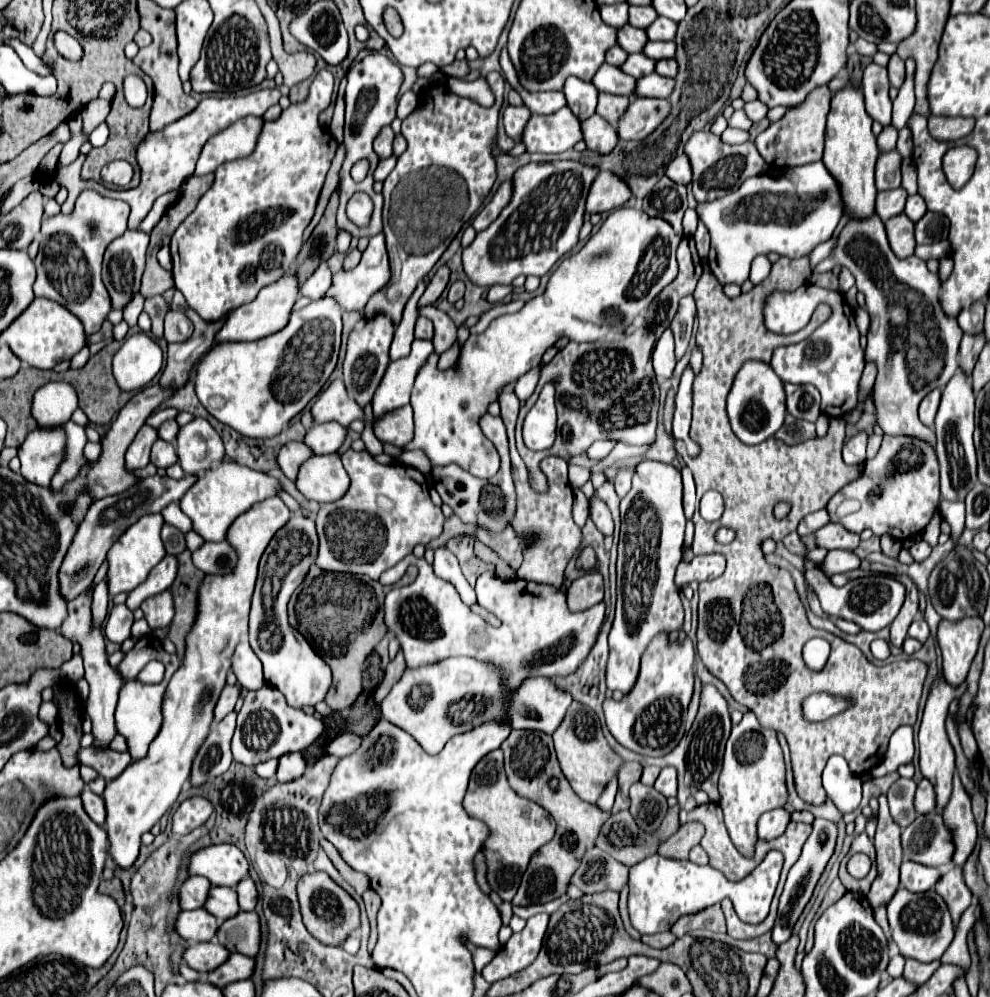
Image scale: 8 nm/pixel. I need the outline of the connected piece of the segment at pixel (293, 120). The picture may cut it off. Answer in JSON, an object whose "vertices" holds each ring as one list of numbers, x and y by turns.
{"vertices":[[327,69,319,71,309,87,307,99,289,105,279,115,279,119,263,123,253,153,245,159,223,163,215,171,215,183,201,197,199,209,177,227,171,239,175,287,179,287,187,305,205,321,217,321,223,313,253,301,261,287,279,279,279,275,291,267,297,253,301,251,301,235,315,213,317,197,321,193,331,159,337,151,335,139,331,139,331,133,325,131,317,121,319,113,327,109,331,102,333,87,334,76]]}

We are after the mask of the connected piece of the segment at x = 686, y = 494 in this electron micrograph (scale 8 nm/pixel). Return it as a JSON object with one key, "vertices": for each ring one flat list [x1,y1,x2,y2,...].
{"vertices":[[683,465,681,467,681,479,683,479,683,509,685,509,685,517,687,521,693,517,697,499,695,499,695,483,693,483,693,475,691,471]]}

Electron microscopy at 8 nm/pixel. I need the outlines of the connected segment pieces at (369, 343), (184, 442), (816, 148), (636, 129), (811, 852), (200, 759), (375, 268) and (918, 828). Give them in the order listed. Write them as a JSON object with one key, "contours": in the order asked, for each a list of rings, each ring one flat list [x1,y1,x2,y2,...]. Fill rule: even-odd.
{"contours":[[[379,313,371,319,363,317,361,327,353,329,349,335,347,353,345,353,345,361,343,361,343,381,345,381,349,395,361,407,365,407,373,399,373,393,375,393,377,385,381,383,383,373,389,365,389,345,393,339,393,331,395,331,395,325,393,325,391,317,385,313]],[[195,417,179,429,175,449,179,465,187,475,203,475,213,463,221,463,225,455,223,441,203,417]],[[825,85,813,89,803,103,787,109,787,113,779,121,771,123,763,133,757,135,755,147,761,153,761,157,769,163,769,167,795,167,819,161,823,157,823,131,831,95,833,93]],[[633,99,617,123,619,139,645,139,669,115,669,111,671,105,667,99]],[[815,819,813,821,813,833,805,841,803,853,801,853,799,861,791,867,791,871,787,875,787,881,785,881,785,889,783,889,783,895,781,895,781,901,779,901,779,915,777,915,777,921,775,921,775,927,773,927,773,937,771,937,771,941,775,945,781,945,783,941,787,941,791,937,791,929,793,929,797,917,801,915,803,907,811,899,811,893,817,885,817,879,821,877,829,857,833,855,835,839,837,839,837,825,835,823,831,823,827,819]],[[231,711,217,727,211,727,207,739,199,747,191,765,191,775,189,775,191,787,201,787,209,779,219,777,229,769,233,761,229,743,235,731,235,717,237,713]],[[379,233,379,235,369,239,369,245,363,251,363,257,361,257,357,267,353,267,351,271,333,273,333,285,329,287,329,291,323,297,335,299,343,311,363,311,367,301,369,301,369,297,375,291,379,291,379,287,385,287,389,283,389,277,391,277,391,271,389,271,385,239,383,239,383,233]],[[939,813,917,815,917,819,901,829,903,859,927,867,943,867,951,863,951,833]]]}

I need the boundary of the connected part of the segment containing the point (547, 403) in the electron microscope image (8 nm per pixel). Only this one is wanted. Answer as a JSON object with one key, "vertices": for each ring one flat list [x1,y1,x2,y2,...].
{"vertices":[[547,383,525,417,525,445,533,451,543,451,555,441,555,387]]}

